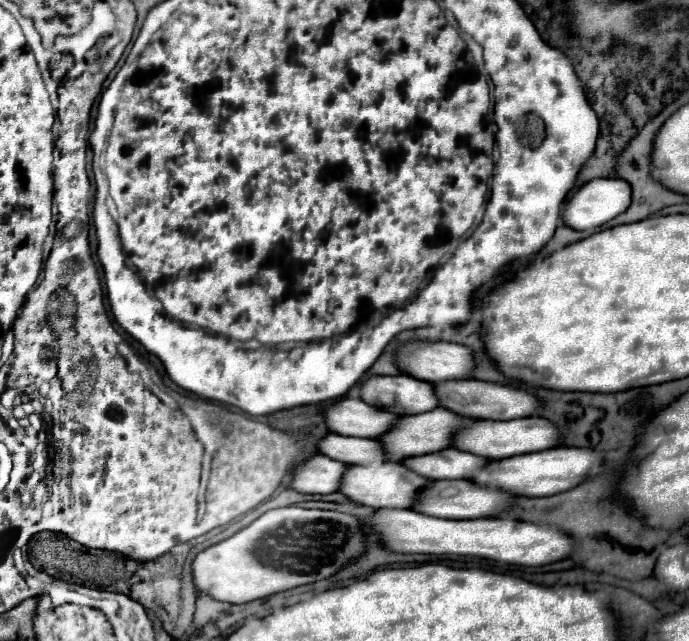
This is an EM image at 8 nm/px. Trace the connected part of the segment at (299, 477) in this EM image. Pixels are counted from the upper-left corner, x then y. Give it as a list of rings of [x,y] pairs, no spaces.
[[[316,454],[296,466],[290,488],[302,494],[330,494],[338,490],[344,470],[346,464]]]

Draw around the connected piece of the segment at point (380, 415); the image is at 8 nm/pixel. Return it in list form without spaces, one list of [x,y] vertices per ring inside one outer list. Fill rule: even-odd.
[[[342,398],[324,410],[330,432],[358,438],[378,438],[388,432],[398,416],[378,410],[360,398]]]

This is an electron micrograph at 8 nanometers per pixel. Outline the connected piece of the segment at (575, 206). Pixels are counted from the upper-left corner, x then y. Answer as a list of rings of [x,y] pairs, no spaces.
[[[594,178],[586,184],[582,184],[572,198],[568,198],[564,202],[562,208],[562,222],[574,230],[590,230],[590,228],[598,228],[606,222],[610,222],[612,218],[616,218],[618,214],[622,214],[628,206],[630,206],[630,184],[626,180],[620,178]]]

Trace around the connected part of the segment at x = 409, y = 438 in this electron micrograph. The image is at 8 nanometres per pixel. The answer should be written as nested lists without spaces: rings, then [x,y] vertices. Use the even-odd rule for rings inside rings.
[[[436,408],[432,412],[424,412],[424,414],[416,414],[416,416],[402,416],[400,420],[396,420],[396,428],[392,428],[392,432],[388,432],[388,436],[380,438],[380,444],[384,444],[384,452],[388,452],[388,456],[392,456],[392,460],[404,460],[410,456],[438,452],[452,444],[450,442],[452,434],[458,428],[462,428],[466,422],[468,422],[468,418],[456,416],[454,412],[448,412],[446,408]]]

